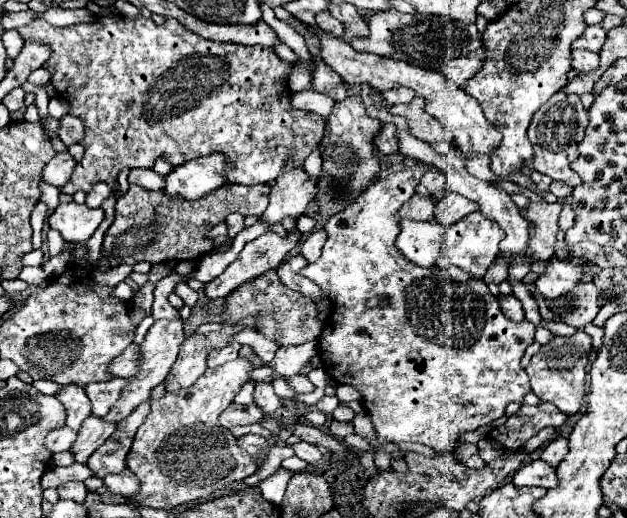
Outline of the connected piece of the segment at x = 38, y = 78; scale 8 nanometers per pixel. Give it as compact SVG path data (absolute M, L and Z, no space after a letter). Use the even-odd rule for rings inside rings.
M39 68L29 75L28 82L37 86L45 86L50 79L51 74L46 69Z

